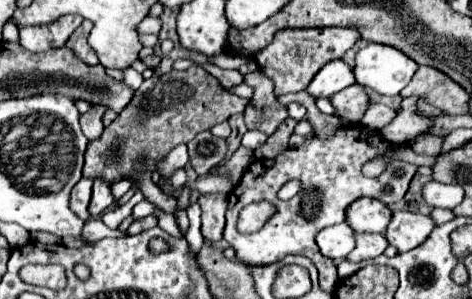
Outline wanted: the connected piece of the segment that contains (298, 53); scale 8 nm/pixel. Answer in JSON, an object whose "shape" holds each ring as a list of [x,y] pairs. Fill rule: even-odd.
{"shape":[[[321,27],[321,29],[279,29],[273,41],[255,55],[259,69],[275,83],[275,95],[299,93],[309,81],[317,75],[317,71],[329,61],[341,59],[345,51],[349,51],[359,33],[355,29],[343,27]]]}

